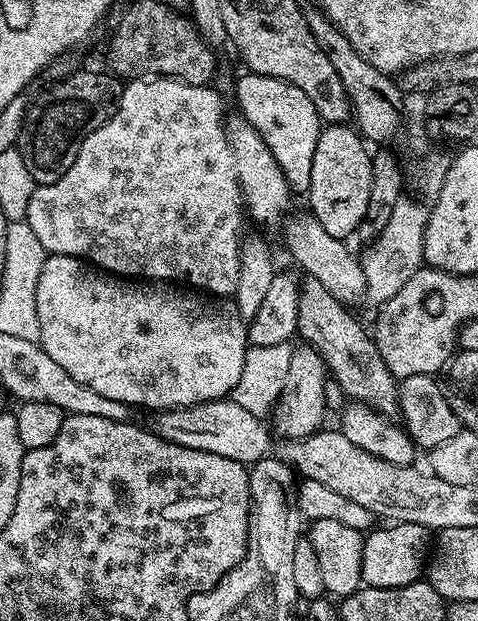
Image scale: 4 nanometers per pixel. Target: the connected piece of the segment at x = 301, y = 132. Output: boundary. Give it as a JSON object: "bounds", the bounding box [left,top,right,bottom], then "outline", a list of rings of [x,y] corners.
{"bounds":[235,74,321,194],"outline":[[[243,74],[235,84],[235,96],[239,99],[240,110],[243,111],[242,119],[259,131],[273,158],[277,158],[292,189],[299,194],[306,193],[309,174],[313,170],[313,150],[317,150],[321,121],[318,110],[305,94],[305,90],[297,90],[297,86],[272,76]]]}

